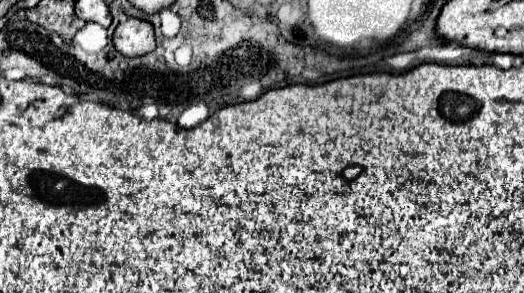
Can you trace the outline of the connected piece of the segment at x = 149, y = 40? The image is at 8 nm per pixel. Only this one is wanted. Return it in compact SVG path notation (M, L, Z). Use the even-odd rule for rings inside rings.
M127 17L117 25L113 43L115 43L115 49L127 57L139 57L139 55L151 53L155 49L153 25L145 19Z

